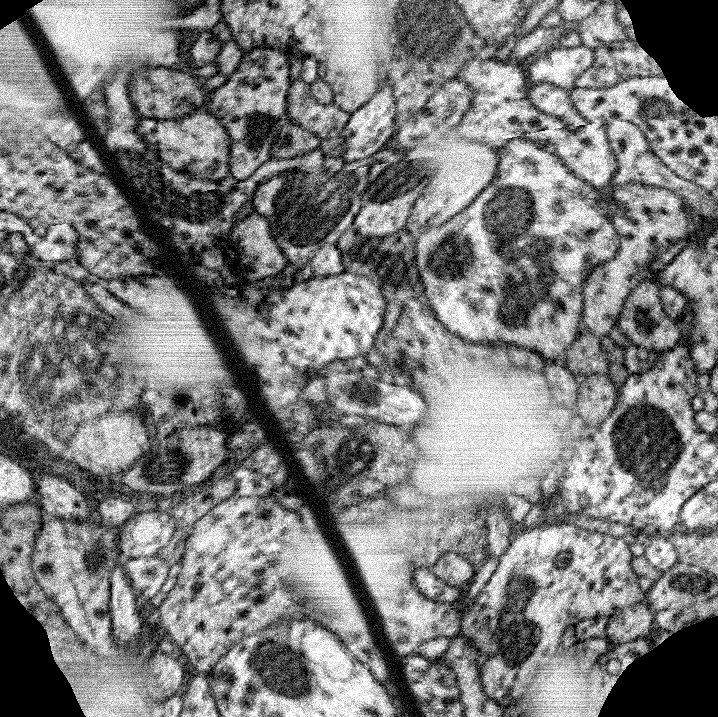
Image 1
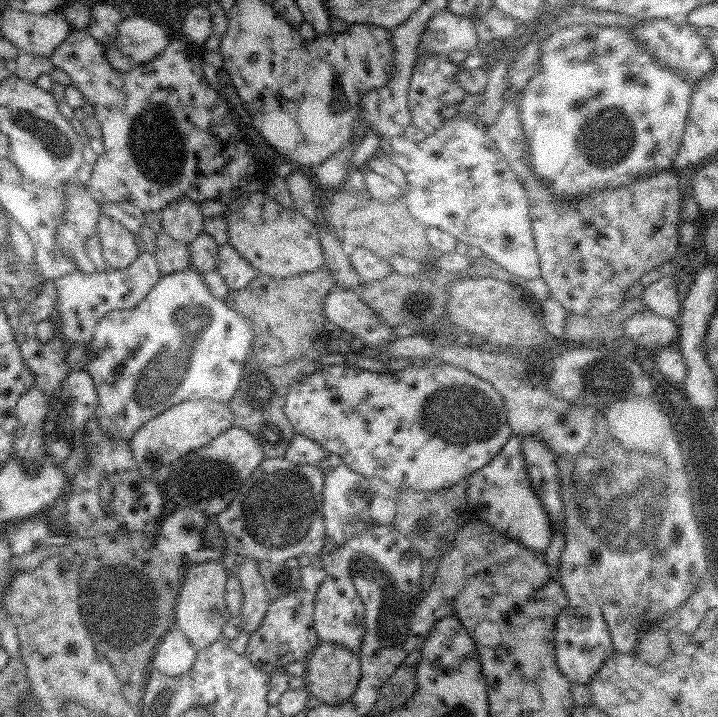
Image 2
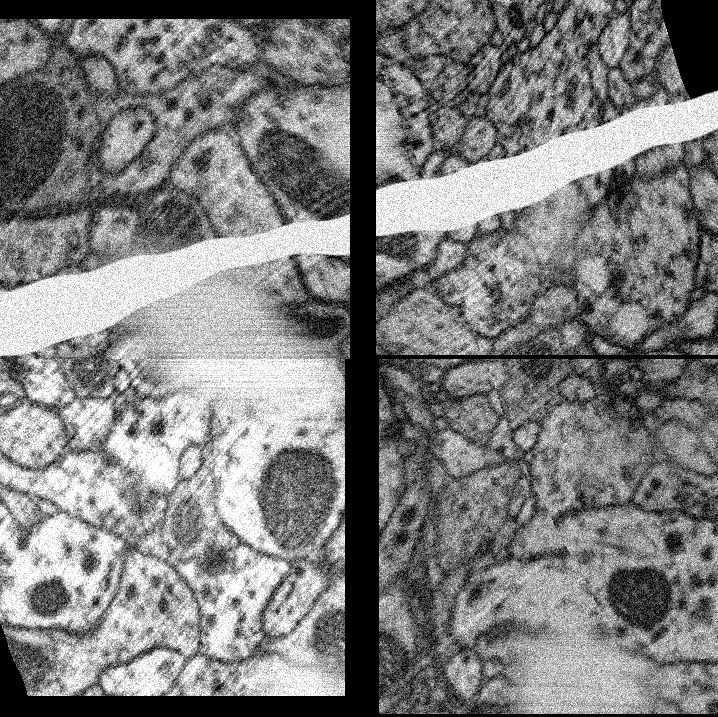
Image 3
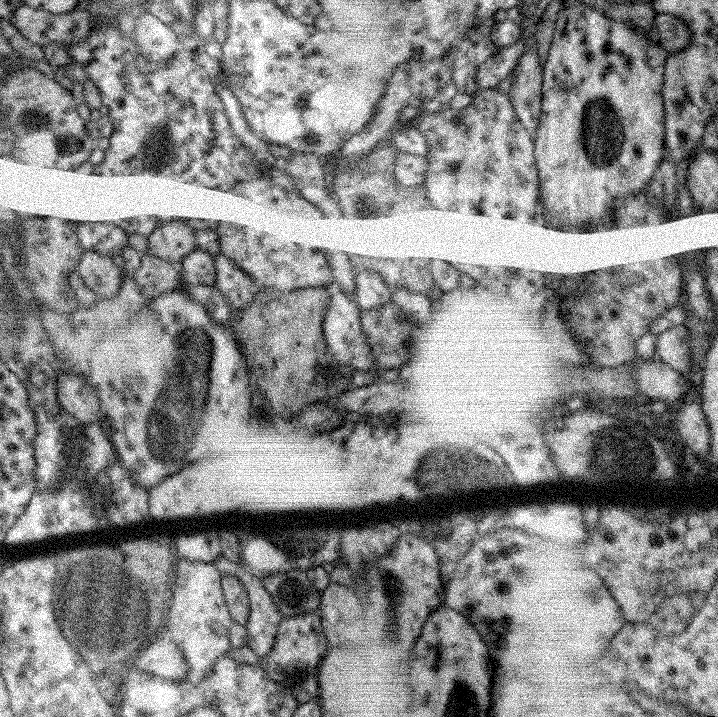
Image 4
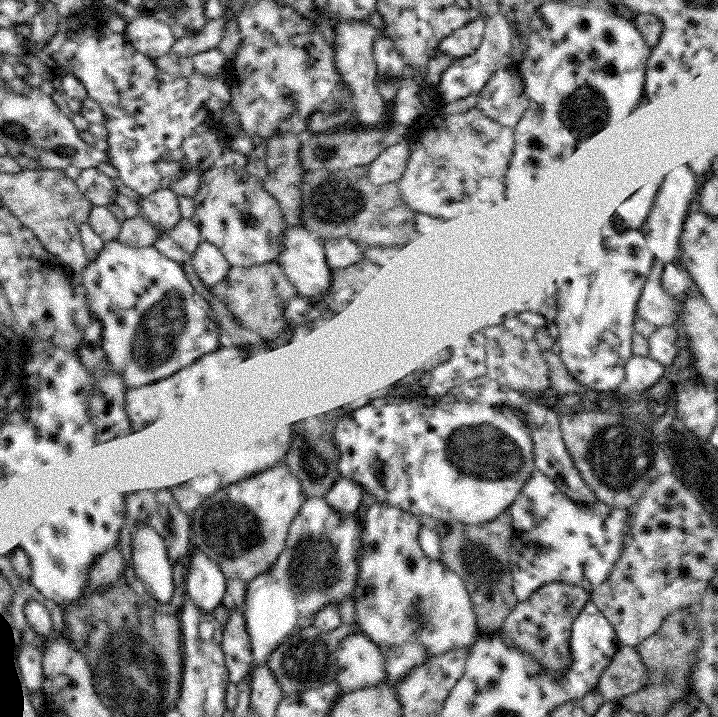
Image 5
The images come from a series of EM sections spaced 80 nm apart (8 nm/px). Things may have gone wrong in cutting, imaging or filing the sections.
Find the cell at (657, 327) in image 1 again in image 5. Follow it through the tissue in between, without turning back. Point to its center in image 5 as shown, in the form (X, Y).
(103, 221)

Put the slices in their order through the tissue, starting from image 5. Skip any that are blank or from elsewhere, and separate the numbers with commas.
5, 3, 4, 2, 1

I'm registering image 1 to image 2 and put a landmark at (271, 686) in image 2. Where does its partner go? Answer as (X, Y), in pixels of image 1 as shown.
(240, 48)

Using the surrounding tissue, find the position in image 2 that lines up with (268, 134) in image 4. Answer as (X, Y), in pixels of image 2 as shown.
(266, 139)

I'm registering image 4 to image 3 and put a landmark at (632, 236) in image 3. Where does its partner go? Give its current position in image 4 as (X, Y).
(260, 74)

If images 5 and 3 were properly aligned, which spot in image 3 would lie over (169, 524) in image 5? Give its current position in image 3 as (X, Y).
(160, 158)

